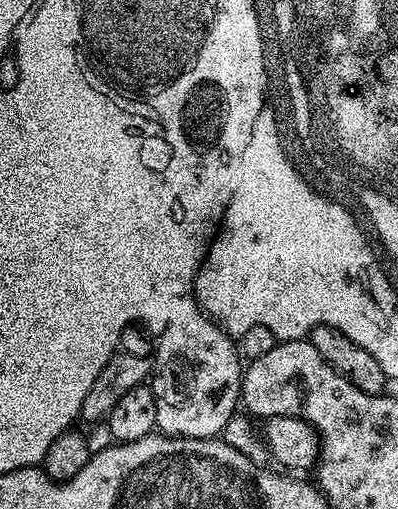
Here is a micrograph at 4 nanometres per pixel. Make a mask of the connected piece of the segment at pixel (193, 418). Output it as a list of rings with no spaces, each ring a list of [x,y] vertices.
[[[191,295],[174,298],[169,321],[159,336],[154,376],[150,378],[158,406],[157,429],[165,435],[186,438],[213,439],[221,435],[240,402],[244,364],[235,339]]]

